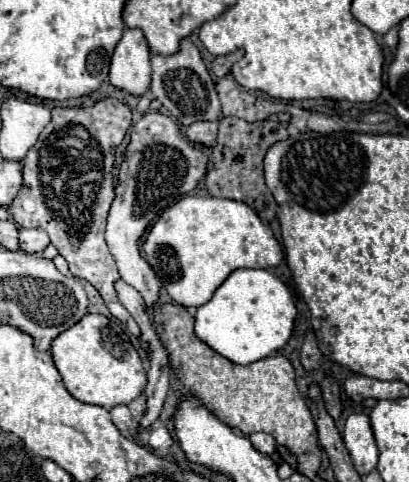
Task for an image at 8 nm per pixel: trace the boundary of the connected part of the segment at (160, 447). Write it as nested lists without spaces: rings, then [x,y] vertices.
[[[165,427],[151,429],[149,449],[153,449],[153,451],[167,451],[171,445],[173,445],[173,439],[171,439],[171,435],[169,435],[169,431]]]

